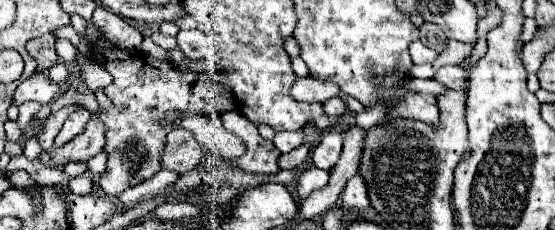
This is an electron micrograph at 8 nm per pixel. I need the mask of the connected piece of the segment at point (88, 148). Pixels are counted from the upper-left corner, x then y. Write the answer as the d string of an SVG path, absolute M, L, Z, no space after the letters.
M91 118L91 122L85 126L85 132L81 136L75 136L71 142L67 142L61 148L51 148L51 166L61 170L69 162L89 162L93 156L101 152L101 144L105 142L105 126L97 124L97 120Z

